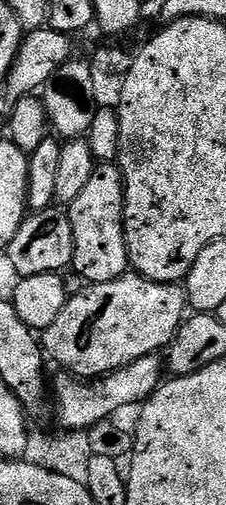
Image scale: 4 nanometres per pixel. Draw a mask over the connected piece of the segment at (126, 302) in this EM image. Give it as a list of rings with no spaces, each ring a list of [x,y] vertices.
[[[127,274],[112,282],[86,286],[82,292],[69,297],[56,322],[41,333],[40,343],[43,353],[71,377],[104,377],[136,362],[136,358],[161,353],[178,333],[187,312],[186,293],[178,284],[158,284],[137,274]]]

